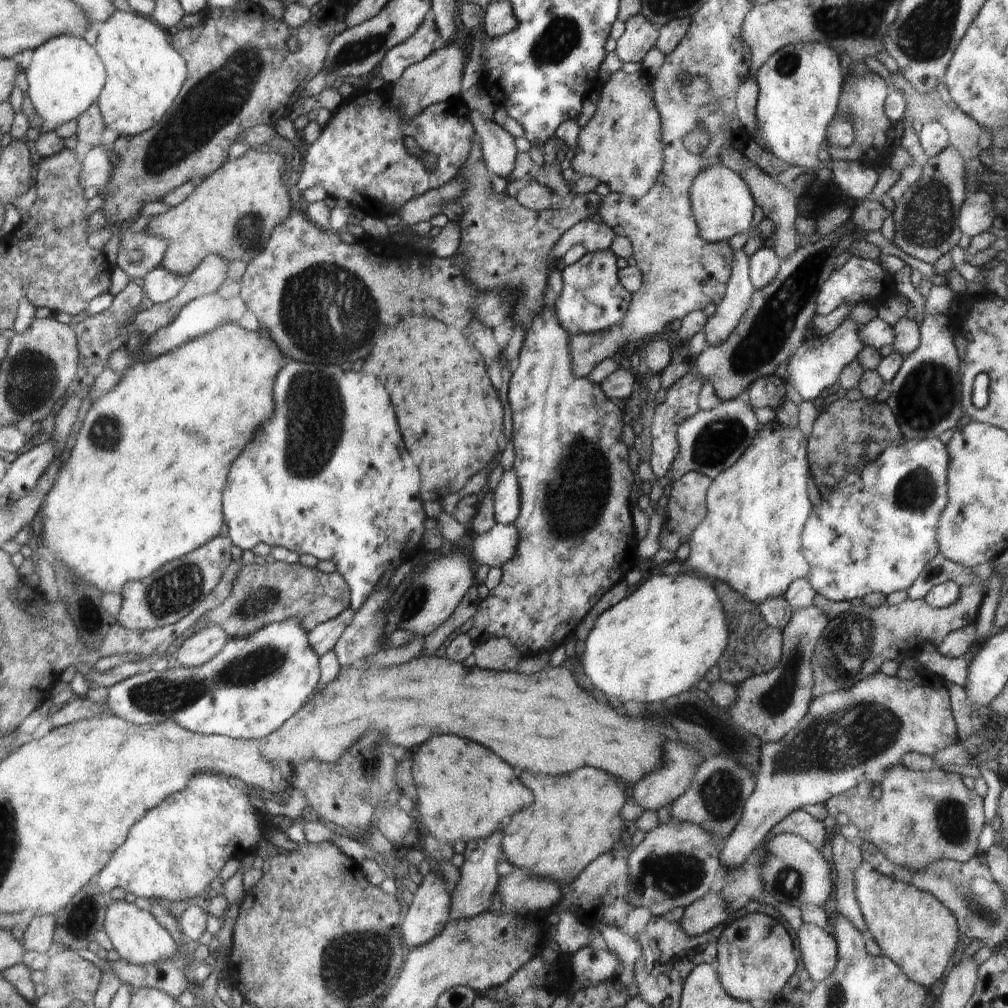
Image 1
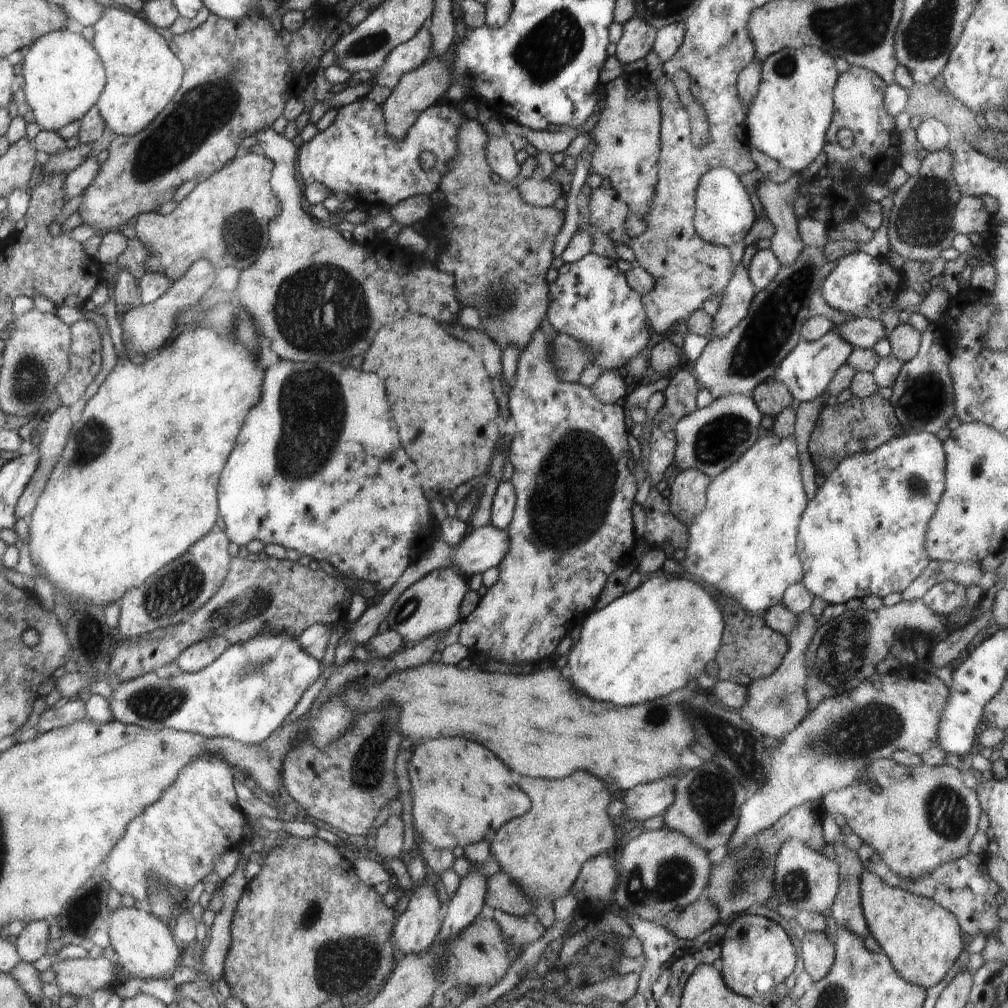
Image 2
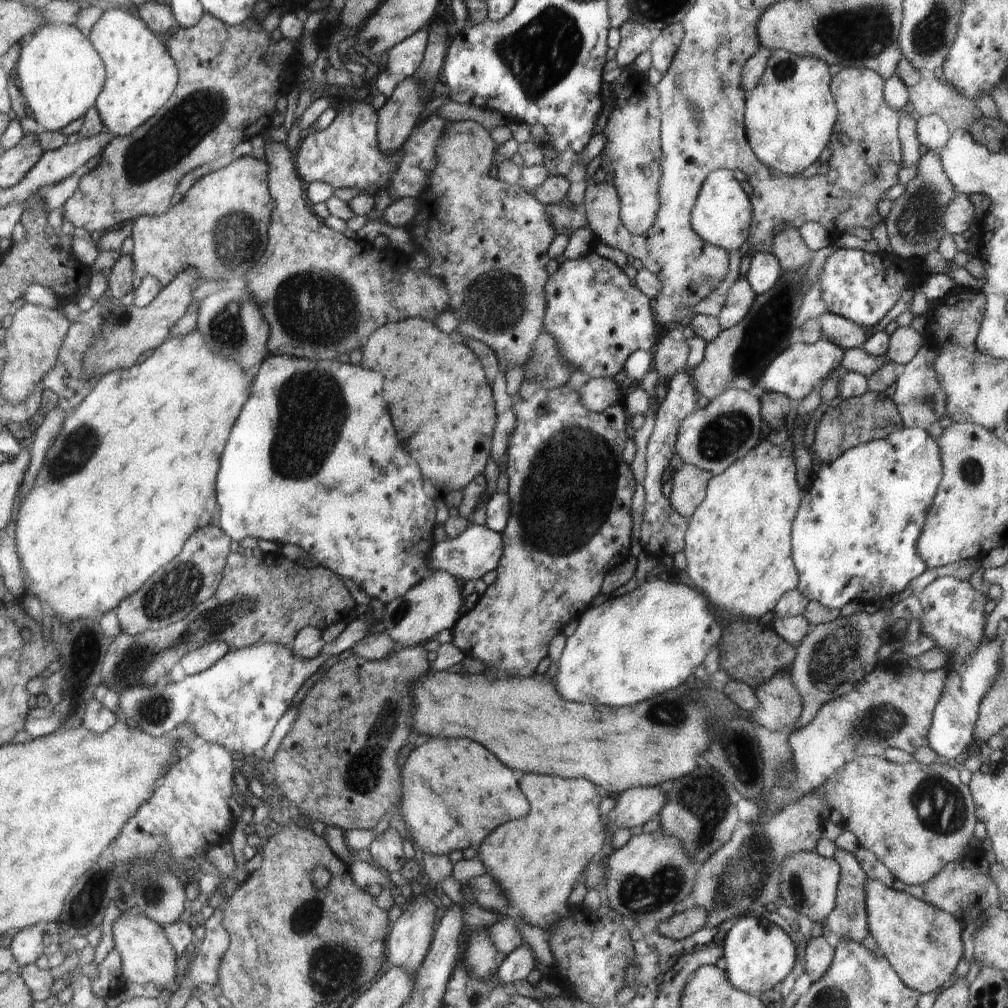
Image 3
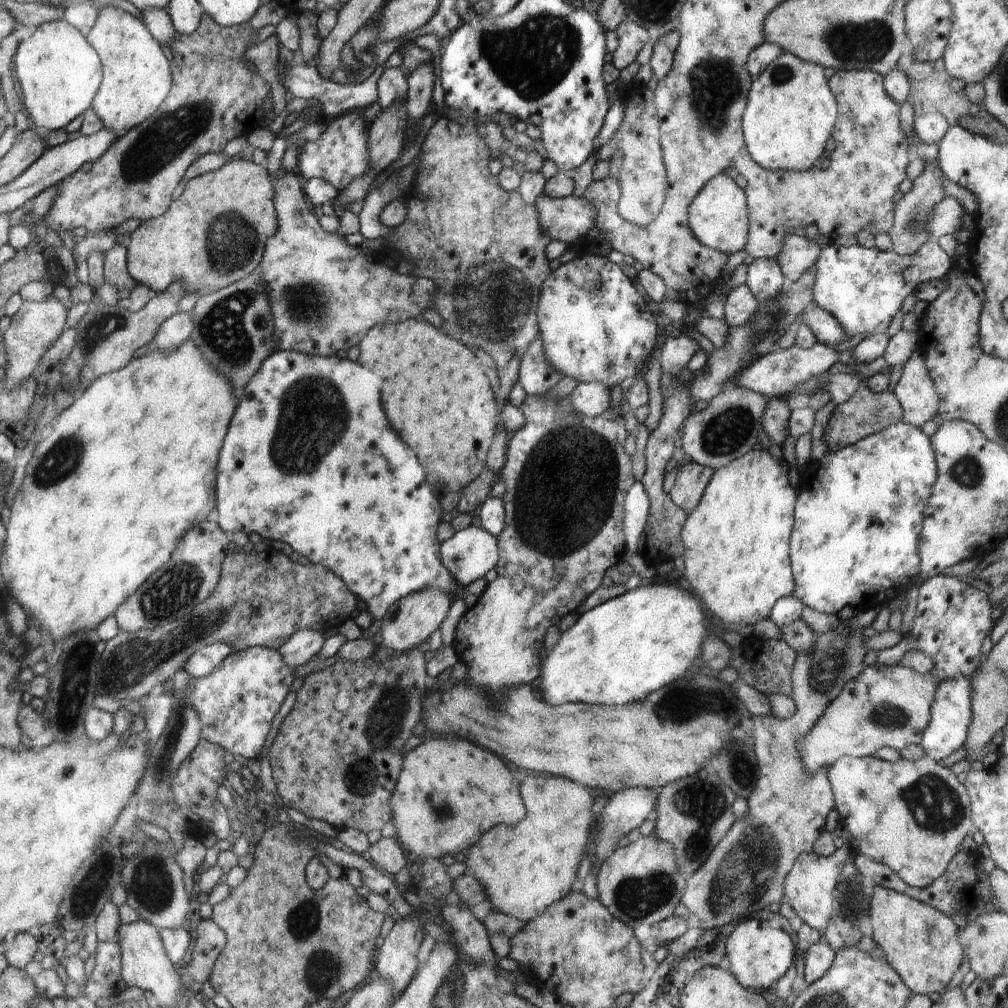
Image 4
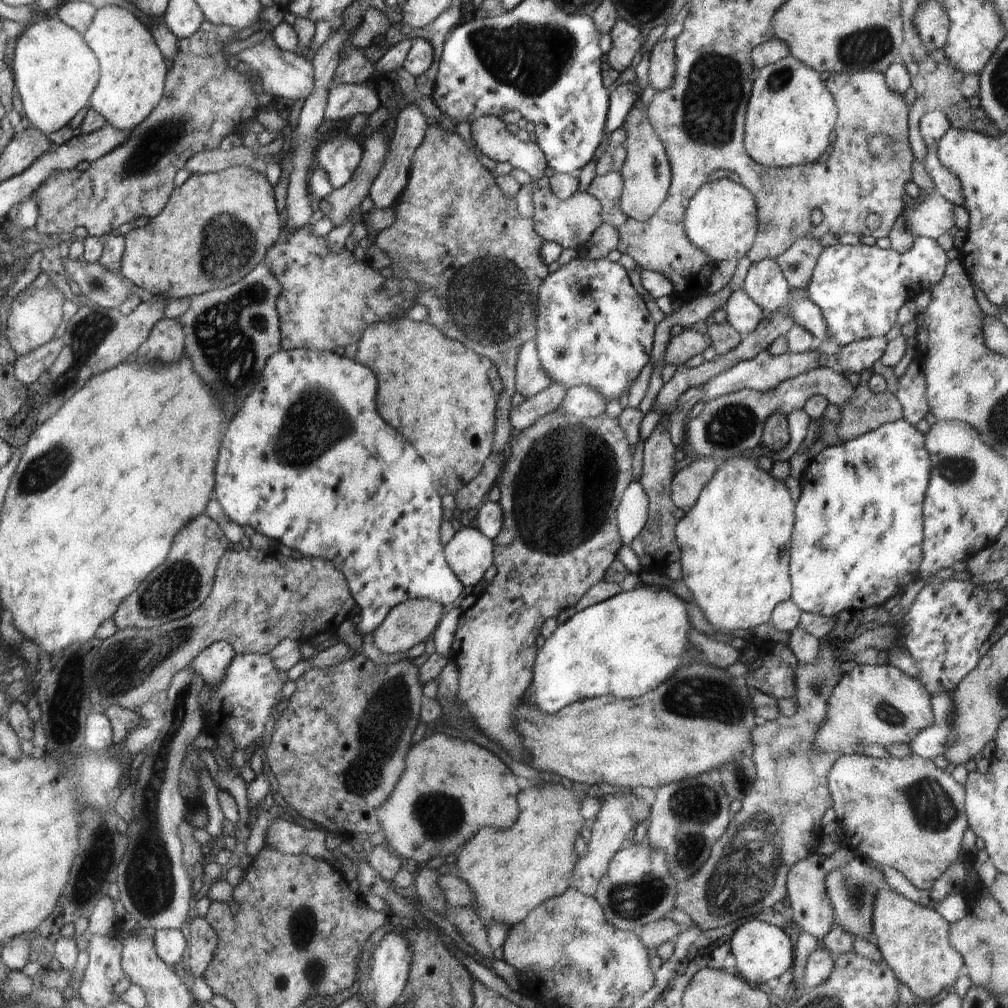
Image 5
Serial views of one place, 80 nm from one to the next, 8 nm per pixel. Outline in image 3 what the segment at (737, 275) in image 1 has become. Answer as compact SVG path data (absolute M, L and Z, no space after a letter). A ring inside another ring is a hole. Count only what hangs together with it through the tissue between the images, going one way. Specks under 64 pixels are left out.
M738 275L729 289L725 304L721 308L719 321L723 329L732 328L748 314L757 294L747 277Z

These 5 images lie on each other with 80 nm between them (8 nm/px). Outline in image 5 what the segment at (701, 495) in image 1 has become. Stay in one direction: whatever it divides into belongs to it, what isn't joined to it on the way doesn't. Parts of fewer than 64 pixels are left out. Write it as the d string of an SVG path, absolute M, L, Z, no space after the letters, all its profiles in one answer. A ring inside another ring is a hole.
M697 458L676 473L672 483L672 500L685 513L691 510L699 500L703 488L715 476L718 464L714 459Z

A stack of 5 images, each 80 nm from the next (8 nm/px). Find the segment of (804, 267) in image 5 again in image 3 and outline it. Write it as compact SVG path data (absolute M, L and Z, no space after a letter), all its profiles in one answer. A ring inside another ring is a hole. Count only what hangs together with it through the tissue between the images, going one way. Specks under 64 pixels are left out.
M786 227L775 236L770 252L779 259L784 272L798 270L803 264L810 262L814 251L811 251L799 229Z

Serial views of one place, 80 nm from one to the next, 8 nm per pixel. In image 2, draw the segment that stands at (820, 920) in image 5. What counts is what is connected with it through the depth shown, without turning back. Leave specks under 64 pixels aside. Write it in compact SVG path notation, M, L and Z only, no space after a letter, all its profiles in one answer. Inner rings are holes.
M790 839L783 844L775 865L775 898L779 904L794 907L797 911L811 910L822 914L834 904L842 879L837 862L828 860L812 847L806 848L803 840Z

